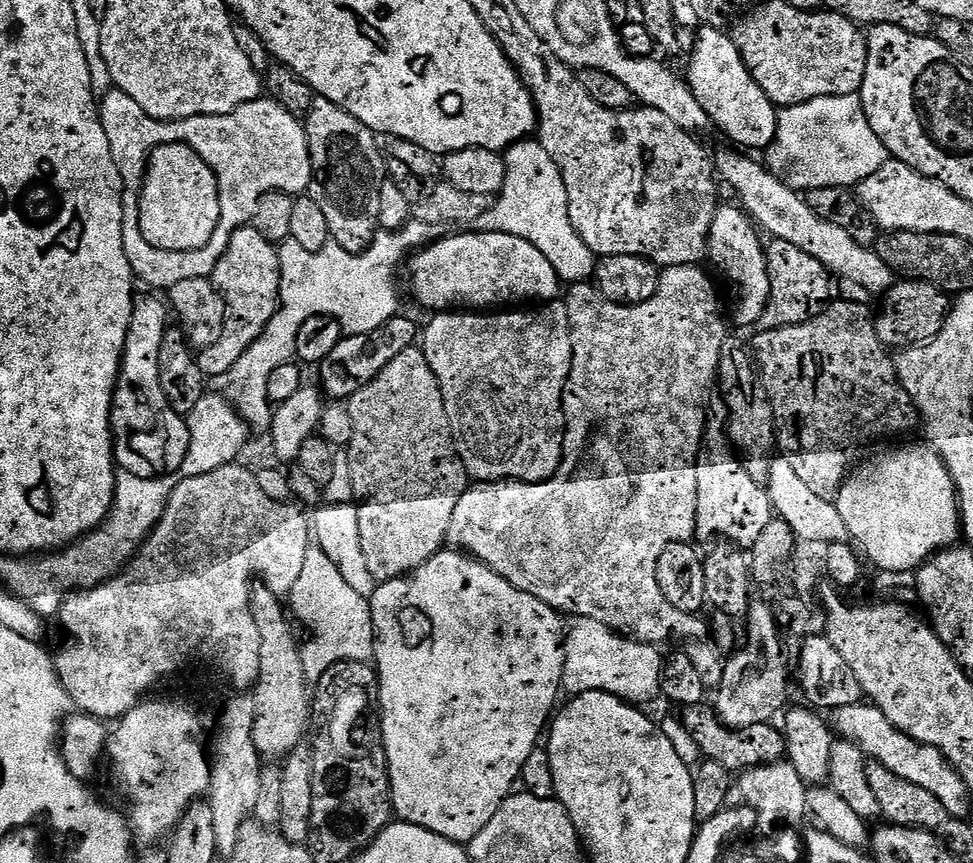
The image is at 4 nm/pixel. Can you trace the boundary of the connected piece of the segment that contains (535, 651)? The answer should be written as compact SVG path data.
M441 550L437 552L436 555L430 557L425 564L418 566L416 571L409 572L407 576L399 576L396 580L387 580L386 583L379 585L370 597L370 607L372 609L374 665L376 664L376 676L380 679L380 708L378 704L378 719L380 721L380 733L384 735L384 756L388 760L388 787L392 793L392 807L395 815L405 824L417 824L419 828L425 828L434 834L438 834L442 838L453 840L455 844L461 846L467 845L479 834L482 826L486 826L486 822L490 822L490 818L494 818L494 814L498 814L498 806L502 806L505 798L513 795L515 788L512 787L514 787L515 784L517 787L518 781L521 779L524 767L526 766L526 758L530 758L530 754L537 751L539 744L536 743L538 743L539 740L541 743L542 737L549 727L550 717L557 707L556 691L559 693L562 688L560 676L564 673L564 636L562 635L562 628L560 632L561 613L557 612L555 608L546 606L546 602L542 602L538 598L534 598L530 594L526 594L522 590L510 586L510 582L506 582L506 578L502 578L494 570L490 570L488 565L472 559L471 556L459 550Z

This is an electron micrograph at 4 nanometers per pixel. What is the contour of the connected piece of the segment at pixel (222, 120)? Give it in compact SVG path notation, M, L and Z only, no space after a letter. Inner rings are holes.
M113 87L111 91L105 96L99 97L98 107L100 121L106 130L106 142L110 142L110 154L116 156L116 162L120 165L120 177L124 187L122 194L124 249L126 258L132 267L133 277L140 279L141 276L150 287L167 290L186 278L211 277L220 257L228 249L233 234L240 228L251 225L254 206L258 206L258 198L271 192L284 192L293 198L307 193L312 181L312 159L310 158L308 136L304 132L303 123L298 119L297 113L289 112L277 100L271 98L251 100L238 106L238 110L221 116L191 116L185 120L156 120L153 116L148 116L138 106L138 102L134 102L134 98L130 98L121 88ZM166 143L182 143L192 148L213 170L217 178L220 204L218 224L214 228L214 234L212 234L209 244L198 250L167 252L155 249L142 238L142 232L139 230L140 191L144 184L145 167L153 149Z

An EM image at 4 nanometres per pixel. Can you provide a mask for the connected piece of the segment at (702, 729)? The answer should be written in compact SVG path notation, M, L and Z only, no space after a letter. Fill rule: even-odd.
M693 706L683 709L682 723L684 729L694 738L694 742L707 759L718 761L732 774L739 774L745 769L785 759L786 745L779 727L774 728L775 726L771 723L767 723L733 730L721 723L720 717L711 707L704 707Z

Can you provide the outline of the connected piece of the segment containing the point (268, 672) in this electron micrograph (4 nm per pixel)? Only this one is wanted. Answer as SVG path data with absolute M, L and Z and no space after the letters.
M256 586L251 589L248 609L258 626L260 639L260 677L256 679L251 693L252 701L256 704L252 741L256 744L257 752L268 762L279 761L297 748L304 736L304 723L308 720L310 684L304 675L302 648L299 643L296 645L296 636L284 621L280 604L281 597L269 588Z

